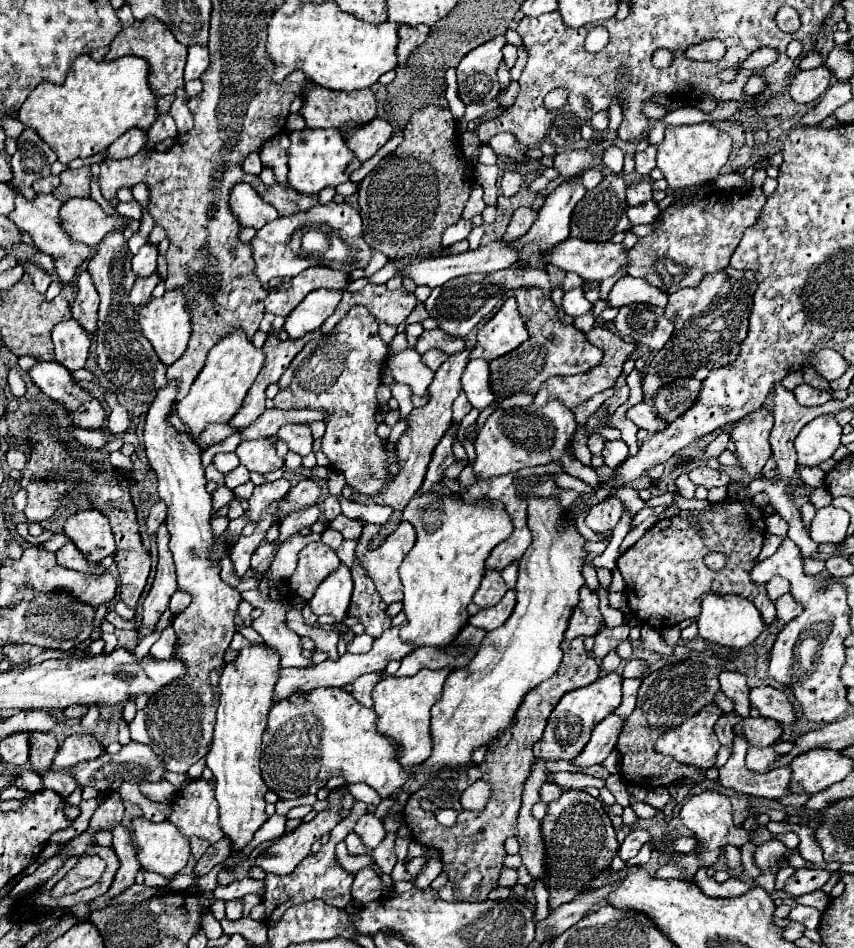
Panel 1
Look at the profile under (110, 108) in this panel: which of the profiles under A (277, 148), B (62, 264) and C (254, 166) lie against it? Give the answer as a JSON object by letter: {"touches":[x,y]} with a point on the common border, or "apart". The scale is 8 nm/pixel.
{"A":"apart","B":"apart","C":"apart"}

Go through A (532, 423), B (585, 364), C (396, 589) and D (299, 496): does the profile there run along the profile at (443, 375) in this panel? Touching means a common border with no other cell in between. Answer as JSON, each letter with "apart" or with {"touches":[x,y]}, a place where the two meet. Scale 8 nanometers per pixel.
{"A":"apart","B":"apart","C":{"touches":[391,531]},"D":"apart"}

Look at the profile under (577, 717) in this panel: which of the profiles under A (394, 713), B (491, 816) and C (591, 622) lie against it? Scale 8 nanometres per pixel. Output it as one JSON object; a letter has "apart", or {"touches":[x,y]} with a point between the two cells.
{"A":"apart","B":{"touches":[554,707]},"C":"apart"}

